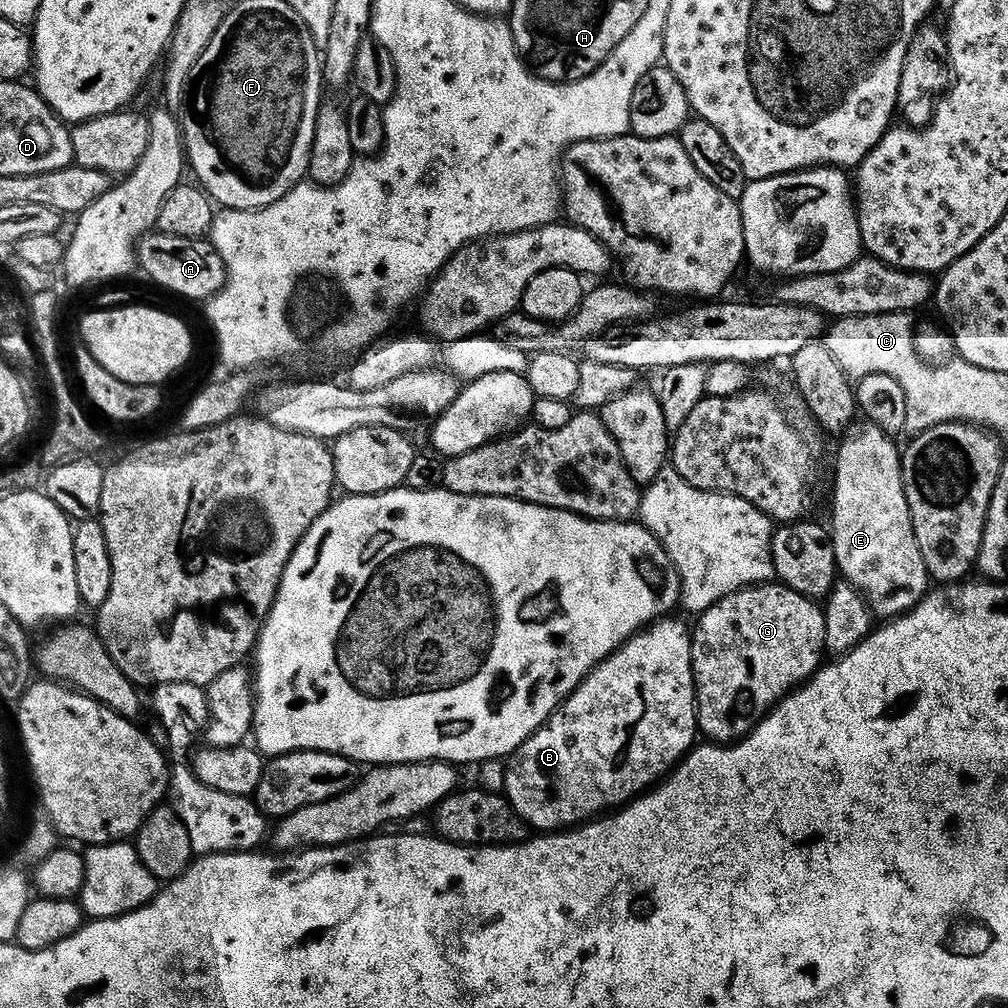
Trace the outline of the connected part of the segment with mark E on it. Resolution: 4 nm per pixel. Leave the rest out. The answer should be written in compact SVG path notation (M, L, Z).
M861 423L849 430L836 452L830 543L839 575L874 606L890 603L915 584L929 583L930 577L912 536L912 518L900 483L901 453L879 423Z

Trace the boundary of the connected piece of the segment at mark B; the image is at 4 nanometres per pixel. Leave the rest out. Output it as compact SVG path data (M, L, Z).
M657 623L651 630L644 630L632 636L627 642L621 644L611 656L606 656L600 660L568 693L563 703L545 720L544 724L507 757L508 769L504 772L504 789L502 789L502 792L508 803L512 805L517 817L525 825L527 825L526 823L533 824L536 830L564 830L569 826L579 825L589 818L599 817L601 814L623 805L626 801L647 789L657 777L667 773L693 747L692 731L695 733L698 725L696 723L694 689L692 686L692 657L686 654L690 648L690 632L687 627L684 629L680 624L664 623Z

